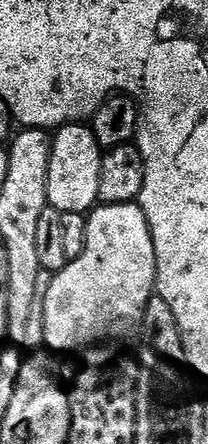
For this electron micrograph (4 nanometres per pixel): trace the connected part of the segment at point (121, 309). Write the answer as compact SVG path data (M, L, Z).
M97 204L91 213L87 214L86 220L86 247L82 251L82 255L78 255L78 259L69 261L68 266L60 273L53 276L48 290L42 294L44 298L44 345L52 348L56 353L72 353L83 351L89 347L99 346L101 343L108 343L111 337L120 337L123 333L128 333L137 328L140 320L144 317L146 311L146 303L154 296L156 288L156 256L154 255L154 239L150 235L150 223L146 223L146 215L140 210L139 204L130 205L106 205Z

